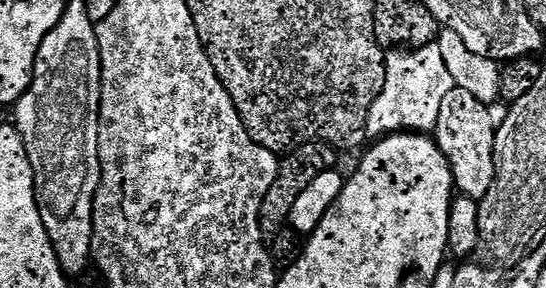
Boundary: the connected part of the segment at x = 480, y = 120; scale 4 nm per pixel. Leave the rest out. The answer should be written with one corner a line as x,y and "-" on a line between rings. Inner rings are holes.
455,87
444,96
434,129
434,139
453,173
457,191
466,198
481,201
495,182
495,132
491,107
467,92

